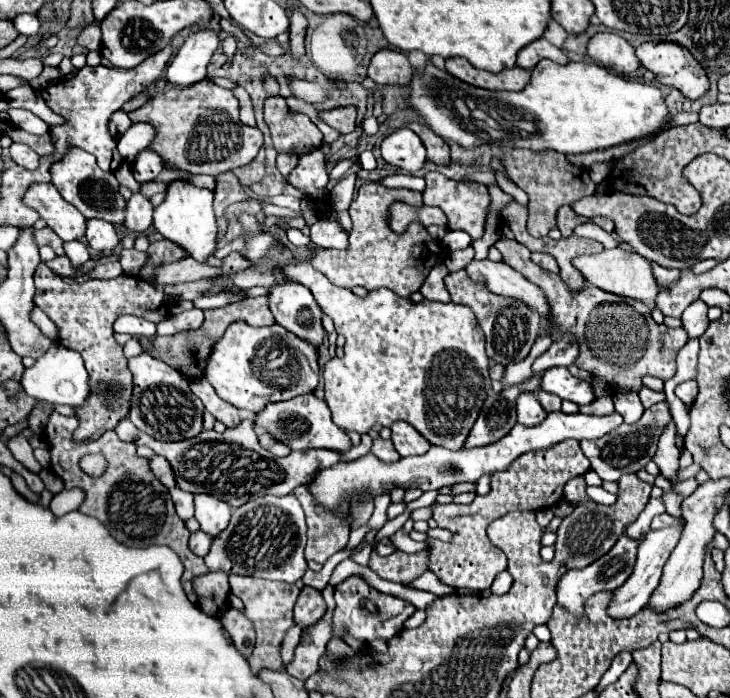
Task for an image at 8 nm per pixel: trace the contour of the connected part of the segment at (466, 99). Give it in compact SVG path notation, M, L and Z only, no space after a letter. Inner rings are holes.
M542 59L532 69L532 79L524 91L488 91L480 87L472 87L454 79L444 69L426 63L422 73L416 73L410 83L410 107L424 117L428 127L444 137L460 143L464 149L478 149L480 145L494 143L496 147L510 149L510 147L524 147L536 153L544 151L558 151L564 155L570 153L590 153L590 151L604 151L622 143L646 139L648 135L658 135L670 127L670 111L664 103L662 91L656 85L628 81L620 75L614 75L610 69L600 67L596 63L568 63L558 65L548 59Z

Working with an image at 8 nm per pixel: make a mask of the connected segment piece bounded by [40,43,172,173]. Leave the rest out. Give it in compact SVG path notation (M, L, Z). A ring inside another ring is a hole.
M168 43L168 47L164 51L158 51L156 55L148 57L144 63L140 63L134 69L120 71L120 69L104 67L104 65L98 65L98 67L86 65L78 71L78 75L66 77L66 79L50 85L48 89L42 89L40 95L46 101L46 105L54 113L68 119L66 125L50 127L54 145L58 145L56 153L60 155L60 159L66 155L66 149L80 147L82 151L92 153L104 171L114 173L120 167L122 157L116 149L116 139L112 139L108 133L108 121L114 111L118 111L124 103L128 103L140 91L146 91L150 87L150 83L158 81L164 75L164 69L166 69L170 57L172 57L172 45Z

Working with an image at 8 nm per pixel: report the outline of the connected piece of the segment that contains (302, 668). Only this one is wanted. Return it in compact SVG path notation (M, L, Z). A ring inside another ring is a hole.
M328 607L328 613L316 625L303 629L306 639L298 645L294 661L286 667L296 679L306 681L318 671L318 659L324 655L326 643L332 639L332 613L334 607Z

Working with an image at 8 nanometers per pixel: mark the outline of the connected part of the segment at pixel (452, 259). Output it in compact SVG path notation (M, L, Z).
M470 245L470 247L462 249L462 251L450 253L450 255L446 257L444 265L448 267L448 271L450 271L450 273L454 273L454 271L460 271L460 269L464 269L464 267L466 267L466 265L468 265L472 259L474 259L474 249L472 249L472 245Z

